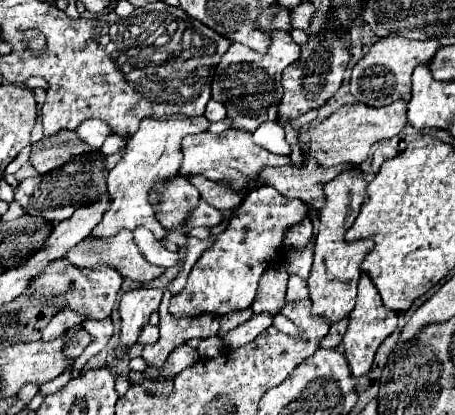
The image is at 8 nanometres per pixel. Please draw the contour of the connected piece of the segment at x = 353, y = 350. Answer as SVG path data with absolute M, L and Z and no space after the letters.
M363 273L361 281L359 281L359 293L357 293L357 305L349 315L349 329L343 337L343 347L345 347L345 357L349 361L349 367L353 371L355 377L363 377L371 371L373 365L373 357L379 349L379 345L397 329L397 313L387 309L381 303L381 297L375 289L375 285L371 283L371 279Z

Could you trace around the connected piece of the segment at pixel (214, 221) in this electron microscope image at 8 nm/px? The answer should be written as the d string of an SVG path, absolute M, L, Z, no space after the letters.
M205 201L199 203L197 207L197 213L191 215L191 219L185 223L187 229L193 229L193 227L199 227L199 225L205 225L205 227L215 227L215 225L221 225L225 219L225 213L223 211L217 211L213 207L209 207Z

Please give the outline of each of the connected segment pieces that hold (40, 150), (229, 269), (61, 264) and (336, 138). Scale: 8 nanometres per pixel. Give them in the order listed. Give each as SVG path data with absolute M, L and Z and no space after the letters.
M59 131L57 135L35 143L29 161L41 175L45 175L55 167L63 167L65 163L73 161L73 157L83 157L95 151L99 149L81 141L75 131Z
M269 185L251 189L229 217L227 229L217 235L217 241L193 265L185 289L171 297L169 313L175 317L197 317L203 313L227 315L247 309L255 299L257 283L265 269L281 259L285 231L303 221L305 215L307 205L299 199L289 199Z
M55 259L55 261L49 263L49 277L39 275L31 281L31 285L27 289L27 297L49 299L53 295L63 293L69 301L67 307L71 307L73 311L83 313L87 319L107 319L113 313L121 283L123 283L123 277L111 267L105 267L105 269L77 269L69 261Z
M395 101L381 109L373 109L363 103L355 103L355 105L339 107L327 121L317 125L315 129L301 131L299 137L305 139L307 155L317 159L323 167L333 167L339 163L361 165L367 159L371 145L399 135L405 125L407 125L407 103L405 101Z

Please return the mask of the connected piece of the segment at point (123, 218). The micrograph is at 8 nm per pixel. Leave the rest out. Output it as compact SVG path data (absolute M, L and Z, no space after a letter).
M189 117L185 121L181 119L143 119L141 127L135 135L127 139L127 149L123 159L109 171L107 175L107 187L113 197L111 209L103 215L103 221L93 229L89 239L101 239L109 235L117 235L121 229L137 229L147 227L157 239L165 239L167 231L157 221L157 211L153 209L149 201L149 191L167 179L173 179L179 175L181 169L181 141L187 135L203 133L209 127L207 117Z

